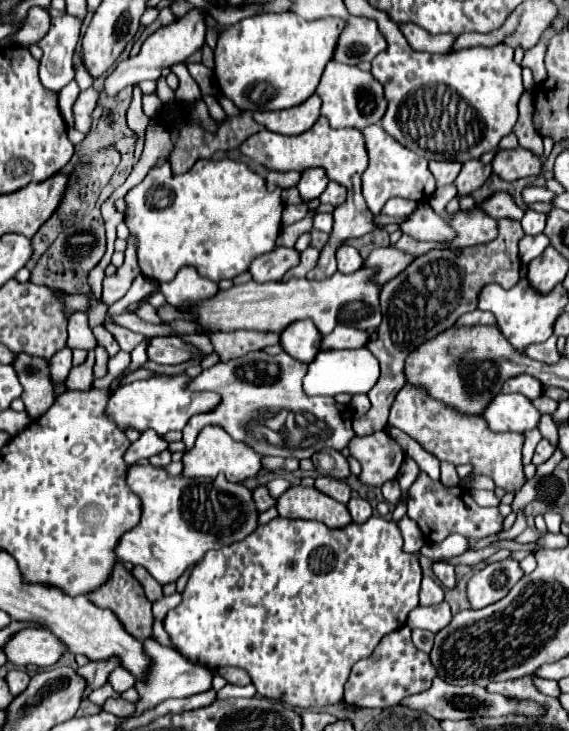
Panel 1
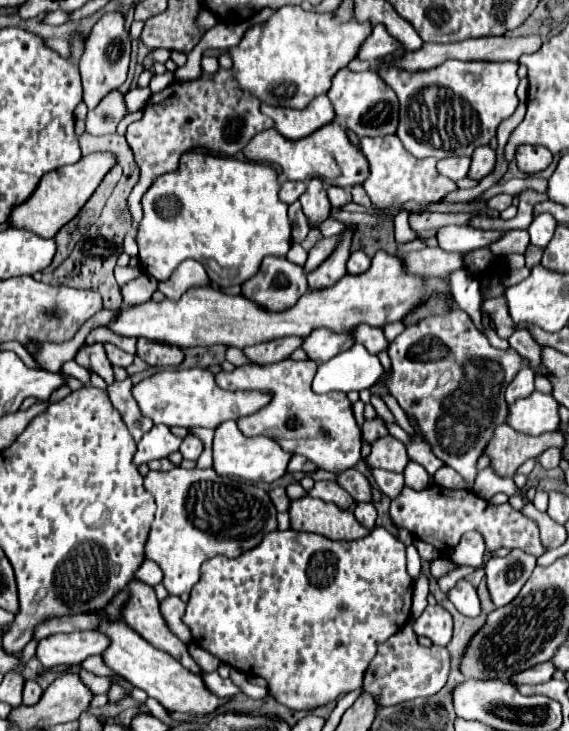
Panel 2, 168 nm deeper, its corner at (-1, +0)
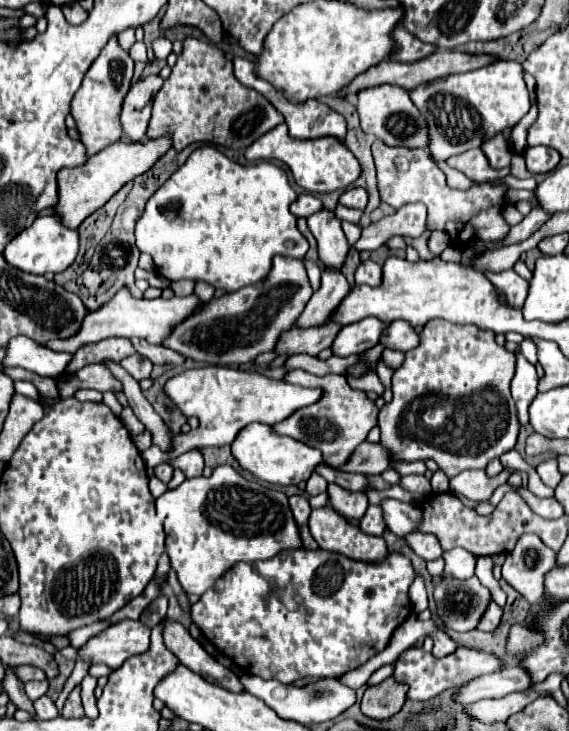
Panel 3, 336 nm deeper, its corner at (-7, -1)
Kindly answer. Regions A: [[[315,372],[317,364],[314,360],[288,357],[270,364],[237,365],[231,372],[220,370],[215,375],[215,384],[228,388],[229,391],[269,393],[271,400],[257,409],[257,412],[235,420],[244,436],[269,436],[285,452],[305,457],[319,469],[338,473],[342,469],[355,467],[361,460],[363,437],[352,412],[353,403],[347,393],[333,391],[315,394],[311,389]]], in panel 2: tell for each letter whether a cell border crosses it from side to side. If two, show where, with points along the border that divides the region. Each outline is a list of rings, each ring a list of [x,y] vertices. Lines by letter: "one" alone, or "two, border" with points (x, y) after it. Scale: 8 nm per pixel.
A: one

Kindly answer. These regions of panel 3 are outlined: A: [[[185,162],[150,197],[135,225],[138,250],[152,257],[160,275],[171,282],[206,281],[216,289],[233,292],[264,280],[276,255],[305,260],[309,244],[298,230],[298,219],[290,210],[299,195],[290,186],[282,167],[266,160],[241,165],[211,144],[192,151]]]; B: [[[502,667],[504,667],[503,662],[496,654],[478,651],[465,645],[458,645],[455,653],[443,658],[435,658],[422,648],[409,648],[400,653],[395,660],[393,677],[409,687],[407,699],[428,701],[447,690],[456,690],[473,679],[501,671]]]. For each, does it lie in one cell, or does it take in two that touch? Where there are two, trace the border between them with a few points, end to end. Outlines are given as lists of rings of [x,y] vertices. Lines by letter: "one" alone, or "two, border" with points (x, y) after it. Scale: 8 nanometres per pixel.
A: one
B: one

